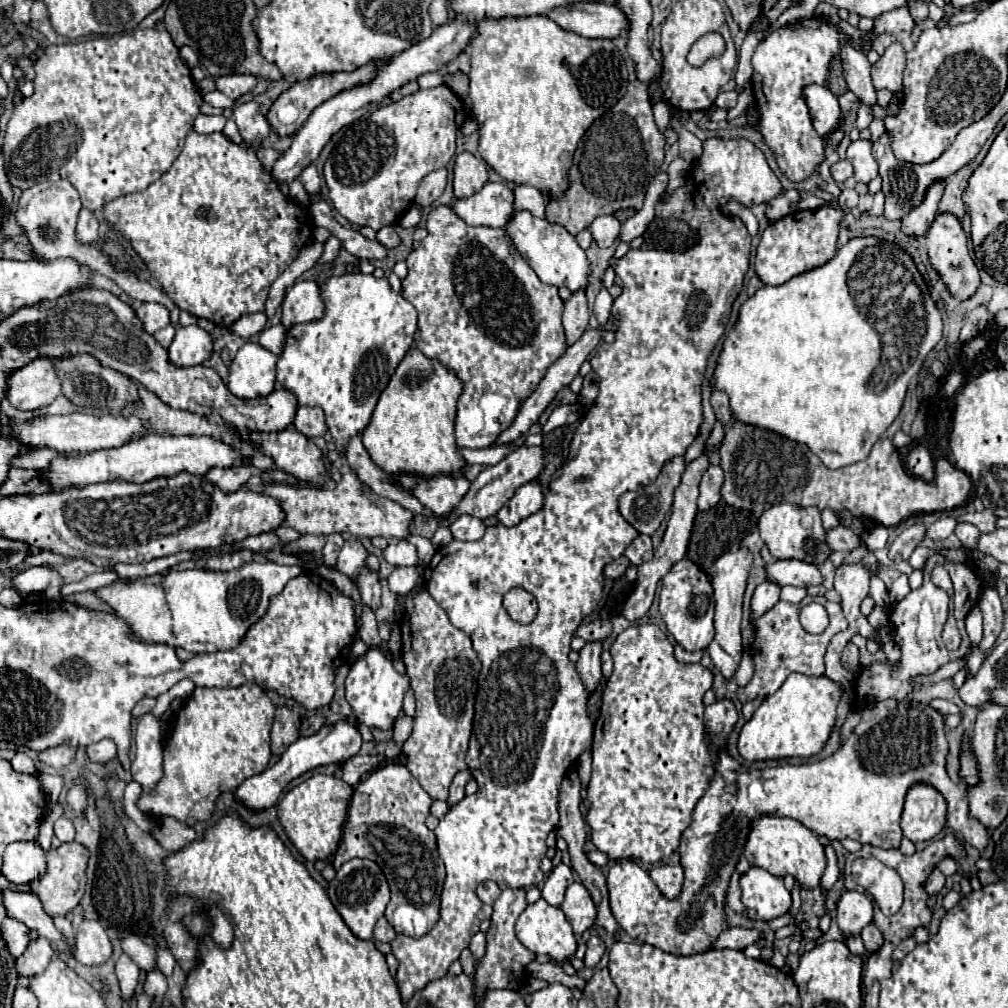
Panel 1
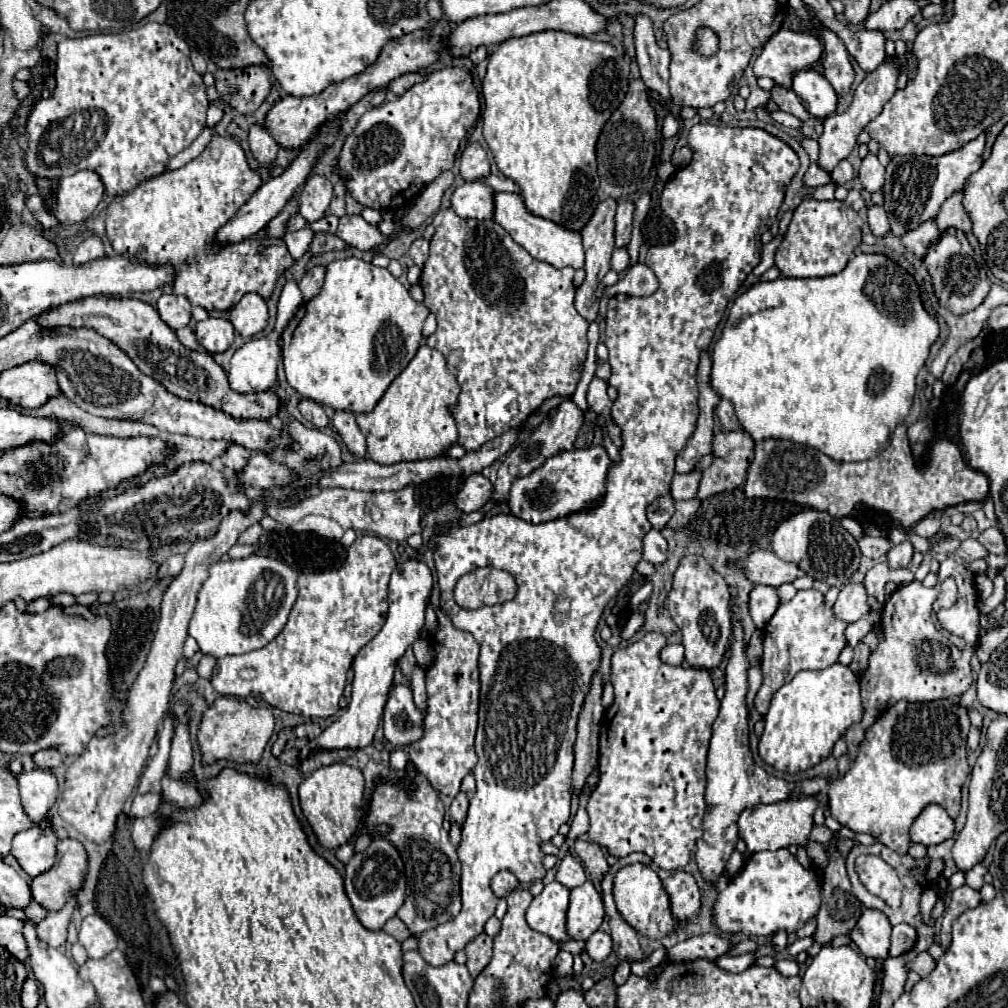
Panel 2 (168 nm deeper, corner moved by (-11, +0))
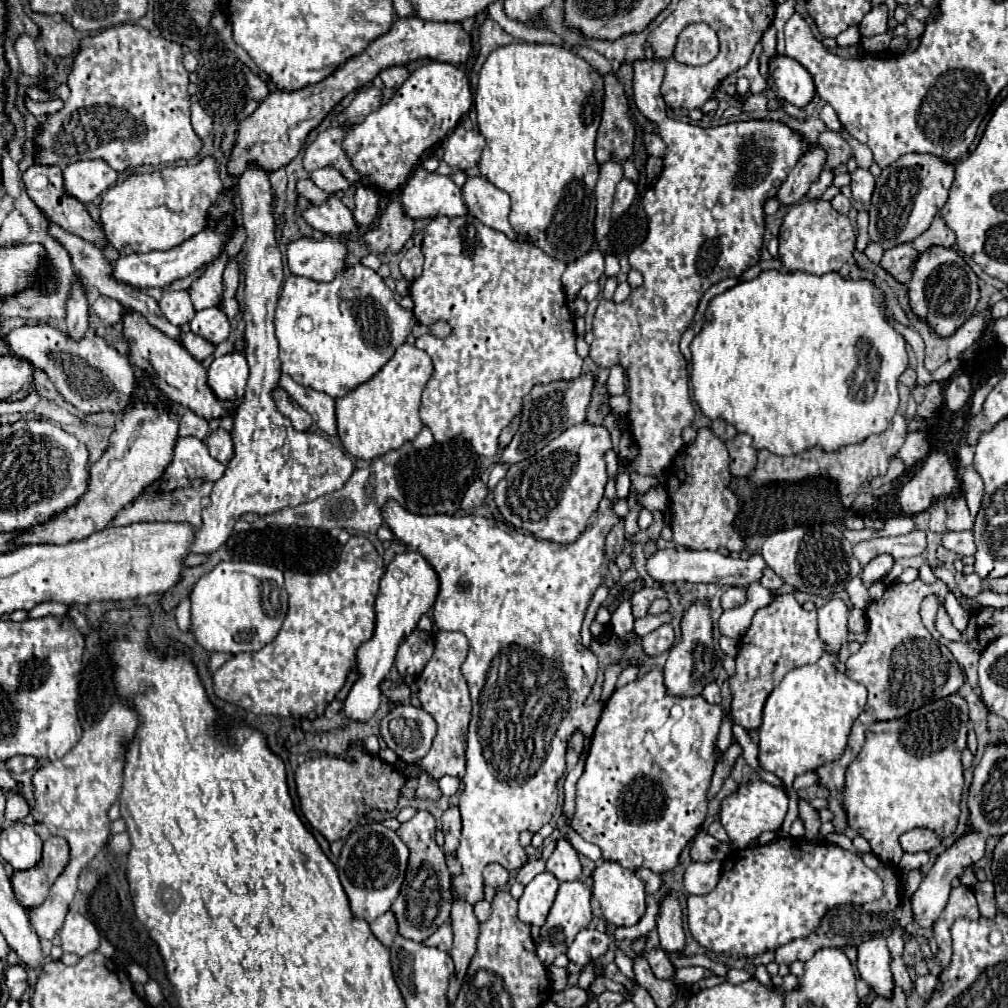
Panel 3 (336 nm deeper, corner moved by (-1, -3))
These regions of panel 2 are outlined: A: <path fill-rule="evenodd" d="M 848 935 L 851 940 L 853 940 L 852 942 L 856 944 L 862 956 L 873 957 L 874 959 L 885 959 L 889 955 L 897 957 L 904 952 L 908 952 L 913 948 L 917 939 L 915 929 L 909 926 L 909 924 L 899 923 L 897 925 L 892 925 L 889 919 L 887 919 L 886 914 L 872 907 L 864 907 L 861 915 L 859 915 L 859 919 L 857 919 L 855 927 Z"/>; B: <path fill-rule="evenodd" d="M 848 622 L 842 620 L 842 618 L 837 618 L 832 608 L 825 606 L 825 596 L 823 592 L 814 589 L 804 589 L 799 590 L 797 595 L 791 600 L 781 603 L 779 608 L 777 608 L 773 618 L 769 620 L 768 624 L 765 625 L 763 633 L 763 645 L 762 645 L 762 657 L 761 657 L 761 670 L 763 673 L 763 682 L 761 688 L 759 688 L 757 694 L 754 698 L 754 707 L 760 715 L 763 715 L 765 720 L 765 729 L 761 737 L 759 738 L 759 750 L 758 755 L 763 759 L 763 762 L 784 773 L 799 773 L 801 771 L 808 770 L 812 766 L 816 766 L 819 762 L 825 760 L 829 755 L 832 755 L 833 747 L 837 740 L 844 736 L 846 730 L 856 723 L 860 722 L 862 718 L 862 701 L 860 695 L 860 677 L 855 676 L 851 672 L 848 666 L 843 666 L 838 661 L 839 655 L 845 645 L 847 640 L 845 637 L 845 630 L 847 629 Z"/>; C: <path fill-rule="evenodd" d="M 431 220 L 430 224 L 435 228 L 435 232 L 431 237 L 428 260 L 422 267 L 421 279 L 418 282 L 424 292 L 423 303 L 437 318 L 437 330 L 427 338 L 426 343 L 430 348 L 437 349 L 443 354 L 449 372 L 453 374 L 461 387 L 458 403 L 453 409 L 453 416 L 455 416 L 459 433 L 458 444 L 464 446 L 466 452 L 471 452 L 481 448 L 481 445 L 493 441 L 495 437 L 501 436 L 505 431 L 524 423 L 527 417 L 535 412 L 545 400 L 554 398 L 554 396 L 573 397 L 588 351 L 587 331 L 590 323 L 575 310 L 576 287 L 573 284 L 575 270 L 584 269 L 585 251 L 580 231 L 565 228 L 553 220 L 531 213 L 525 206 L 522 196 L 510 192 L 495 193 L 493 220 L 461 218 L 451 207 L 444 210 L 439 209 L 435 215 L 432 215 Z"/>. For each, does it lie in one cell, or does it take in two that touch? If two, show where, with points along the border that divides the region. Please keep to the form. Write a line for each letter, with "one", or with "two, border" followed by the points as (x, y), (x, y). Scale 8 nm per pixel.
A: two, border (892, 925), (889, 935), (889, 954)
B: two, border (837, 661), (823, 669), (802, 669), (799, 671), (770, 698), (764, 715)
C: two, border (492, 220), (536, 259), (558, 269), (569, 266), (574, 270)

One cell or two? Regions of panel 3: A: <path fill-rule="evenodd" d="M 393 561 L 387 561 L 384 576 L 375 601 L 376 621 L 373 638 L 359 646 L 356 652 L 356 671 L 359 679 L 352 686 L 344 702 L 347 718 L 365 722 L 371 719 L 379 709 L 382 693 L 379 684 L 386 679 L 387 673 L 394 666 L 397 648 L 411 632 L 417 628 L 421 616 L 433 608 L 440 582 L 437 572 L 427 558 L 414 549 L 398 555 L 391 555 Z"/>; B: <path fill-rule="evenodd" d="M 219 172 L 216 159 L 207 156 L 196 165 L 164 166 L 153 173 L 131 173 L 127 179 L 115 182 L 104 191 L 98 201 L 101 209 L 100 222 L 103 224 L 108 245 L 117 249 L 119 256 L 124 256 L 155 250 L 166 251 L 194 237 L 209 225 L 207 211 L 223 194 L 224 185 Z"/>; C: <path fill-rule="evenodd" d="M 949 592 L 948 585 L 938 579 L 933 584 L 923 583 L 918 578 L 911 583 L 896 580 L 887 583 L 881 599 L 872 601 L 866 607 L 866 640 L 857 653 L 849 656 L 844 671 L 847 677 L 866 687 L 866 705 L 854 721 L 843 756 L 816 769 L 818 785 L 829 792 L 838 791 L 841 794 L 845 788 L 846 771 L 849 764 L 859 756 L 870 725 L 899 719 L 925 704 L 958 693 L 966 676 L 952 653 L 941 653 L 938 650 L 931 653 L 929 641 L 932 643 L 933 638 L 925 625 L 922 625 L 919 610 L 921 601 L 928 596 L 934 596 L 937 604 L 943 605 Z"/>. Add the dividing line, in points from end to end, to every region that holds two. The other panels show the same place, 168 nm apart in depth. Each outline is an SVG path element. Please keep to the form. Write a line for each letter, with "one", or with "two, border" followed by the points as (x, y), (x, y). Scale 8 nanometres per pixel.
A: one
B: one
C: one

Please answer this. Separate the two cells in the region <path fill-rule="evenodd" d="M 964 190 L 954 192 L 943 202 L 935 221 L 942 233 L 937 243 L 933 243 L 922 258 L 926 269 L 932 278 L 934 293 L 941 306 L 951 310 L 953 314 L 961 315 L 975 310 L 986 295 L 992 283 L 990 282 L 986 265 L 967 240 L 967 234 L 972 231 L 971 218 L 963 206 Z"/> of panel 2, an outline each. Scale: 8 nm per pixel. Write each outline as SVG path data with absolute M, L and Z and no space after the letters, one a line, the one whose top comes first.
M959 190L958 192L951 194L951 196L943 202L943 205L941 205L935 218L941 233L949 227L962 230L965 235L972 231L971 218L969 218L969 214L965 211L963 198L964 190Z
M949 227L942 232L937 243L933 243L925 257L922 258L931 275L932 286L934 286L938 302L956 315L975 310L985 300L992 285L987 276L987 267L983 259L973 251L967 239L967 235L962 230Z

